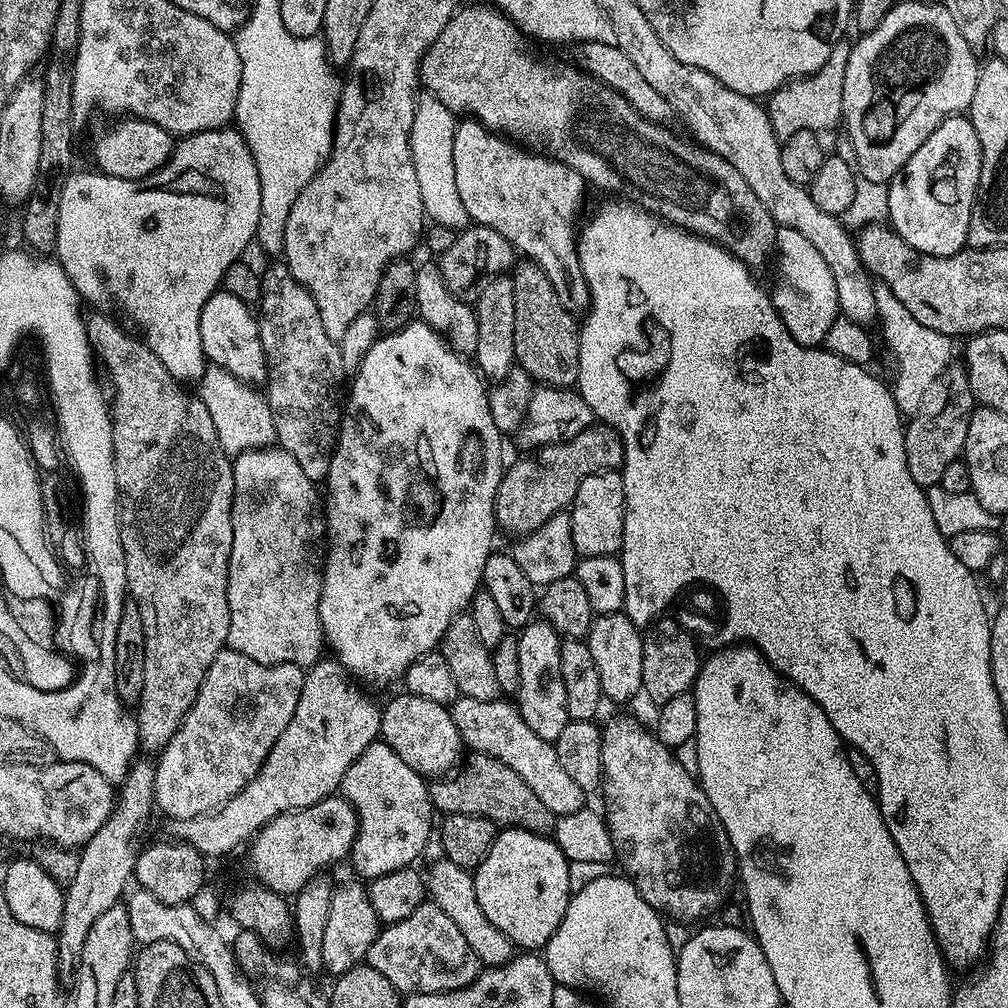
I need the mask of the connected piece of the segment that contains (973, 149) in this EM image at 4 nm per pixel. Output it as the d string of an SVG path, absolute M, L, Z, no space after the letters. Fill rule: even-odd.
M967 115L951 116L936 127L934 134L914 150L910 162L894 179L888 181L888 218L892 231L924 256L952 256L965 251L970 230L970 218L976 205L976 191L980 189L982 150L978 134Z

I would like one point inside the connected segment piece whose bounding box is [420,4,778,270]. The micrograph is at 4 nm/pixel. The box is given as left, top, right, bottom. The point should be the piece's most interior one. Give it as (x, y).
(480, 66)

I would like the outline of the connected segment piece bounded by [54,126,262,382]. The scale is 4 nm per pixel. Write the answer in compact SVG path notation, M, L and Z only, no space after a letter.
M235 127L215 128L205 132L196 132L192 136L183 137L173 147L172 156L154 174L141 180L127 180L106 176L99 170L92 172L73 171L64 184L62 202L58 206L58 234L54 249L55 259L66 270L70 282L76 287L81 301L93 304L93 309L104 314L115 314L125 325L131 326L138 333L141 340L158 354L162 366L174 379L181 382L199 382L204 376L206 361L202 350L202 334L199 333L199 322L202 318L202 306L212 297L224 283L226 270L241 259L240 256L256 239L256 227L262 210L262 186L258 178L258 166L250 154L250 146L245 142L243 134Z

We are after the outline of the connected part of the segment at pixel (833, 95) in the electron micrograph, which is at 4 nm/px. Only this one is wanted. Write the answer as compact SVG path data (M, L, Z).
M847 39L839 40L834 50L830 52L826 66L819 68L812 76L790 80L771 93L766 104L766 111L777 139L783 142L799 132L825 134L824 132L830 131L835 124L841 123L844 114L842 82L846 78L846 62L851 49L852 44Z

